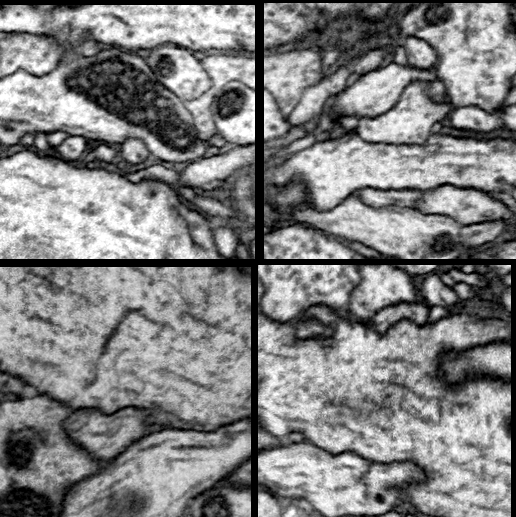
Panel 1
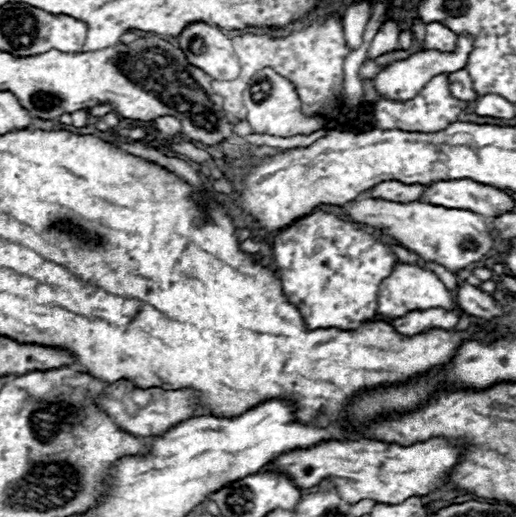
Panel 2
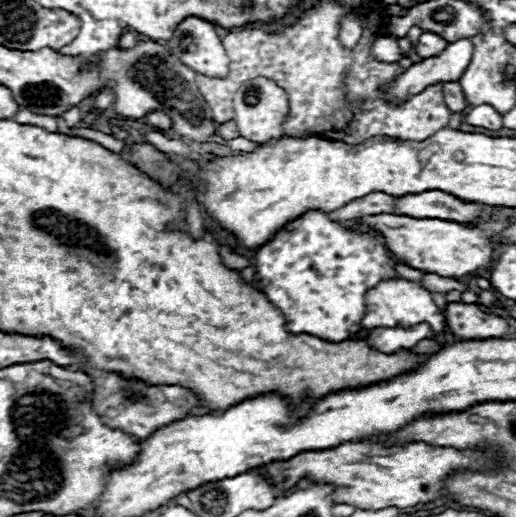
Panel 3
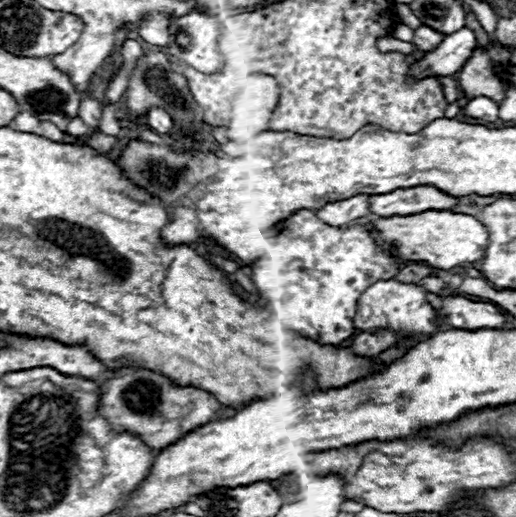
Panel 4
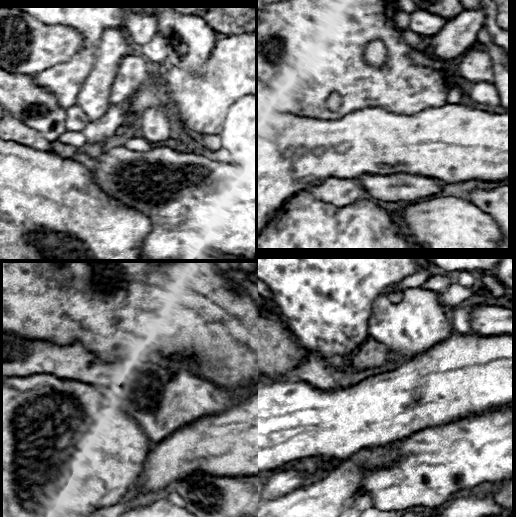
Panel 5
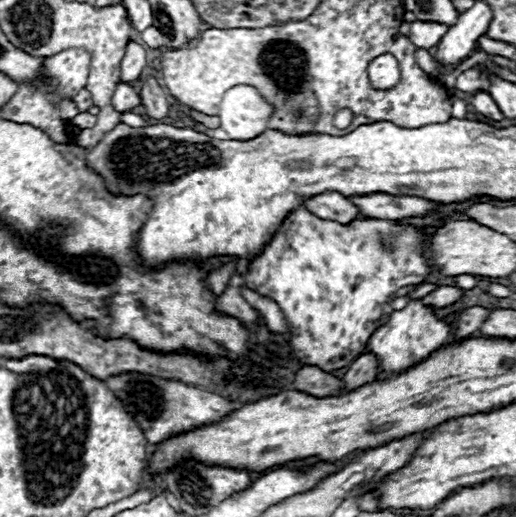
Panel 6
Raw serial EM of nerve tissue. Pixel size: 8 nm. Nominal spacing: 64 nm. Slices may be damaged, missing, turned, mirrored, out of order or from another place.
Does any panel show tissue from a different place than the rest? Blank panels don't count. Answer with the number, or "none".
none

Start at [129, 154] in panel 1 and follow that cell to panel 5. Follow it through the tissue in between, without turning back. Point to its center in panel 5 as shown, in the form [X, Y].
[155, 124]

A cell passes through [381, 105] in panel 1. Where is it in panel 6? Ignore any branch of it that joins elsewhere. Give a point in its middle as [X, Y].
[462, 39]

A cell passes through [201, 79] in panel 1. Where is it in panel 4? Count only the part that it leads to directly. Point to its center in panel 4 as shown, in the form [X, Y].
[193, 38]

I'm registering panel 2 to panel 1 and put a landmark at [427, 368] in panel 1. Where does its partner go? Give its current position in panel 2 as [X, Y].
[453, 364]

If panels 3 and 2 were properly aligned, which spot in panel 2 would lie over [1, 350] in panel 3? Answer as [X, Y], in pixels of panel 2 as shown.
[19, 356]

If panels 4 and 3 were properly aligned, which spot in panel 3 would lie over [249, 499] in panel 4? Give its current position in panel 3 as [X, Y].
[239, 489]

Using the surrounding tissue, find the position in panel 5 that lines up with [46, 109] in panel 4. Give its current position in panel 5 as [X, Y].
[35, 119]

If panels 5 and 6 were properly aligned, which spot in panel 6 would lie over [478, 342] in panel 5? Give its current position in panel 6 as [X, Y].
[476, 339]

